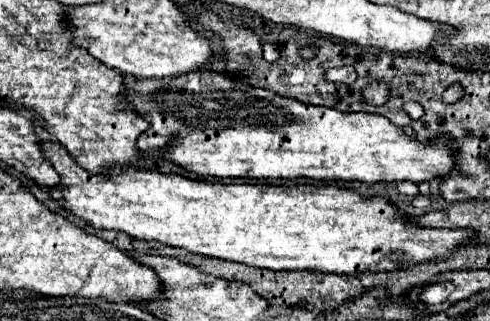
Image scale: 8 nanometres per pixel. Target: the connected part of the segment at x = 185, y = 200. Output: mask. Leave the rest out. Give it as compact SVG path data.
M40 122L36 124L36 132L40 134L40 146L42 146L42 156L54 166L54 170L60 174L60 184L54 186L50 190L52 200L56 200L64 210L68 210L70 214L86 220L88 224L92 224L94 228L106 228L106 230L118 230L118 232L126 232L132 238L138 240L156 240L162 242L166 246L176 246L176 248L184 248L188 252L194 254L202 254L202 256L210 256L210 258L222 258L228 262L240 262L240 264L248 264L248 266L258 266L258 268L270 268L270 270L318 270L318 272L334 272L334 274L352 274L358 276L366 270L370 272L392 272L398 268L412 268L420 262L430 262L436 258L442 258L446 254L450 254L456 246L460 246L466 238L472 236L472 230L442 230L442 228L420 228L420 226L412 226L406 222L406 216L394 208L388 200L384 198L360 198L354 190L342 190L336 186L296 186L296 188L284 188L284 186L266 186L266 184L220 184L220 182L204 182L204 180L188 180L184 176L178 174L160 174L156 170L144 170L144 168L136 168L136 166L114 166L110 170L92 174L84 168L80 168L76 164L76 160L72 160L72 156L66 152L64 146L60 146L58 142L52 140L44 140L44 128L40 126Z

